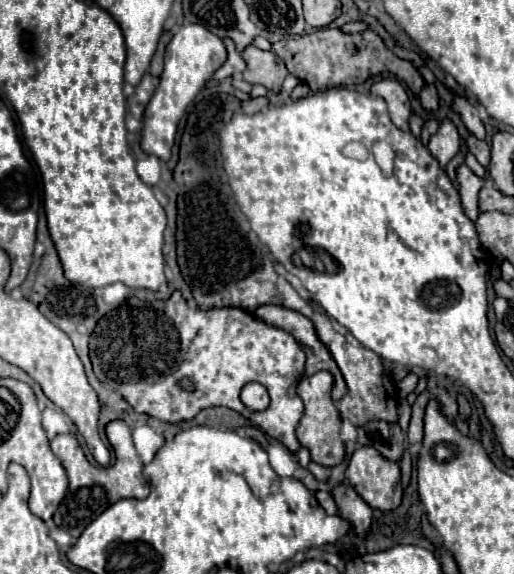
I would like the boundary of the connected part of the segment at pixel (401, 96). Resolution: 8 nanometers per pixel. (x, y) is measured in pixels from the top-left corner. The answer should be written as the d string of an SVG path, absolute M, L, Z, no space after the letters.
M383 78L371 86L371 94L381 96L387 102L389 116L395 126L399 126L401 130L409 130L407 120L411 114L411 102L409 102L409 96L399 80Z

